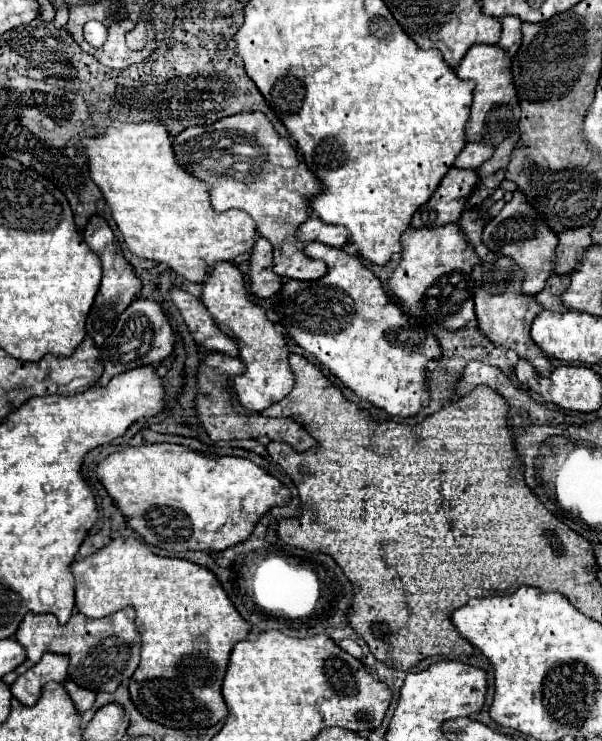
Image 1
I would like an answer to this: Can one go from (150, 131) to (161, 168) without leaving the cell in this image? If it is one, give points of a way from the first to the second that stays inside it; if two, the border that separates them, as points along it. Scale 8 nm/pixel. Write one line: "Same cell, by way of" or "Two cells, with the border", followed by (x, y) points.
Same cell, by way of (158, 164)

